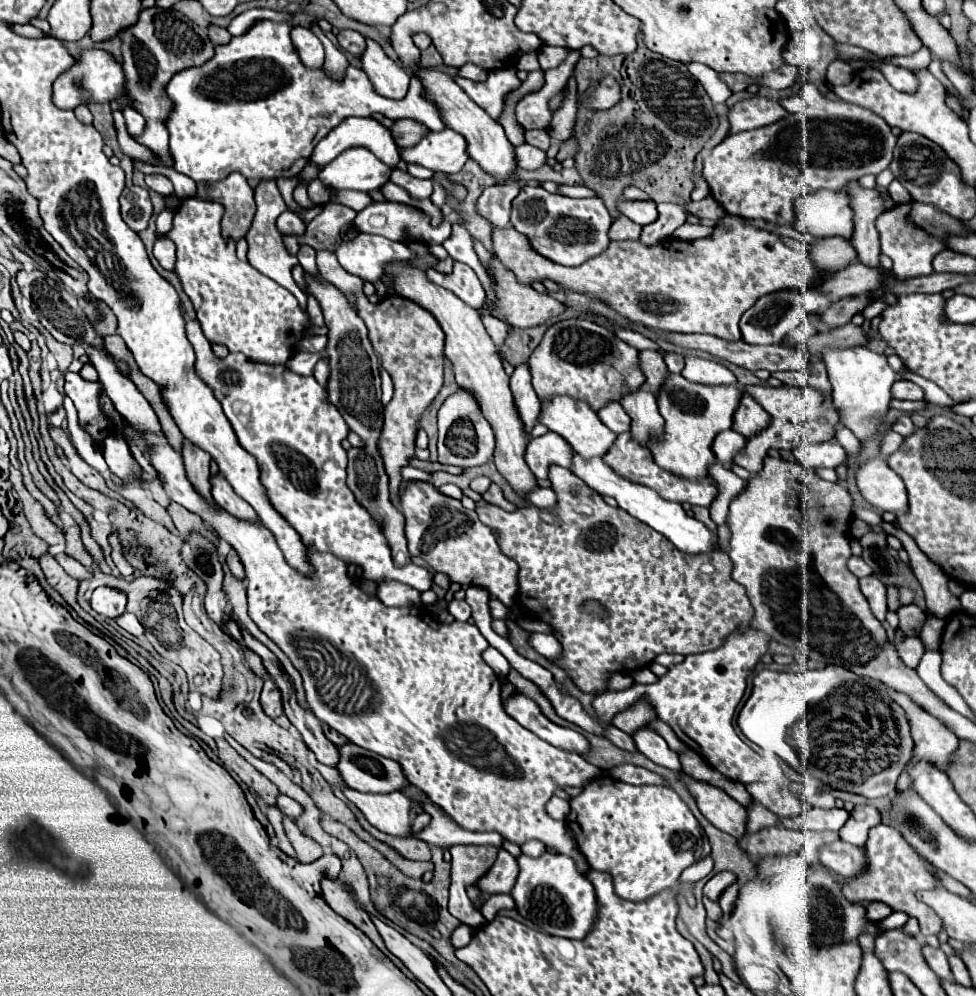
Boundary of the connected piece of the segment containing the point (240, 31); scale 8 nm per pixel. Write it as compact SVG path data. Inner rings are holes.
M249 9L241 15L237 15L231 25L227 27L227 31L233 35L233 37L239 37L239 35L245 35L257 21L287 21L291 19L291 15L287 13L277 13L277 11L271 11L271 9Z

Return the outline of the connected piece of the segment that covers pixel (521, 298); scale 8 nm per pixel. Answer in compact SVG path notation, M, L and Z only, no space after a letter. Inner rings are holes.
M491 257L491 265L485 267L485 271L491 277L493 291L495 291L495 303L487 309L487 313L501 319L501 321L505 321L507 325L511 325L515 329L519 329L519 327L527 329L527 327L541 325L541 323L557 317L559 313L563 313L563 303L555 301L547 293L537 293L531 285L521 285L515 279L515 275L497 257Z

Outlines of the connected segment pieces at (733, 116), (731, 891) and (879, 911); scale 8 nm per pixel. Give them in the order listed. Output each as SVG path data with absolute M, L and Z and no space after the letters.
M755 95L729 109L729 133L727 135L771 125L779 121L781 117L785 117L785 113L787 111L779 103Z
M735 882L733 885L730 885L727 889L725 889L725 891L721 894L719 901L717 901L726 915L730 915L733 912L739 890L739 883Z
M881 903L867 905L867 921L871 921L871 923L877 923L889 915L891 915L891 909L887 905L881 905Z

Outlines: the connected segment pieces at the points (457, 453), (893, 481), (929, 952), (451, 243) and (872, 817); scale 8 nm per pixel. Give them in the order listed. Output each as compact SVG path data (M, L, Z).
M459 389L439 409L439 443L437 443L439 463L459 465L459 467L477 467L487 463L493 457L493 449L495 449L493 429L489 427L487 419L481 415L481 409L475 403L473 395Z
M881 457L863 461L855 471L855 481L873 507L891 513L907 511L907 489Z
M923 945L923 957L927 961L927 965L943 979L953 979L951 977L951 969L949 969L949 963L947 963L947 955L937 949L937 947L931 947L931 945Z
M451 219L451 221L453 221L453 233L443 243L445 251L449 253L449 257L453 261L467 263L469 267L473 267L473 271L477 273L477 277L481 277L481 273L485 273L485 271L483 271L483 267L479 263L479 257L477 257L475 249L473 249L473 237L469 235L469 231L461 223L457 223L455 219Z
M857 805L851 811L849 821L839 831L839 837L845 843L851 843L855 847L863 847L865 841L867 841L869 829L875 827L877 823L881 823L881 815L879 815L879 811L875 807L871 807L871 805Z

